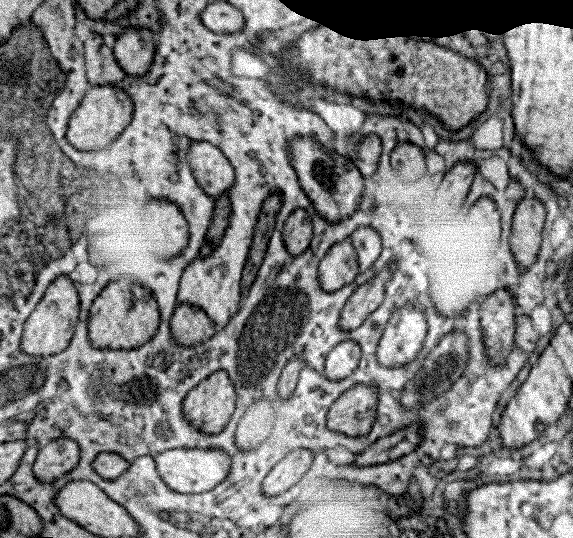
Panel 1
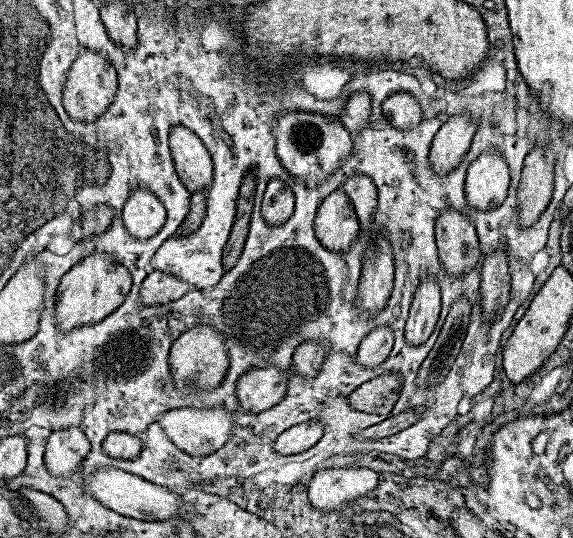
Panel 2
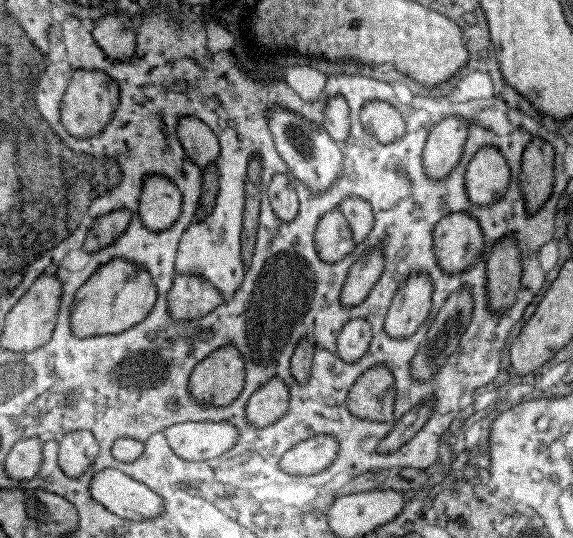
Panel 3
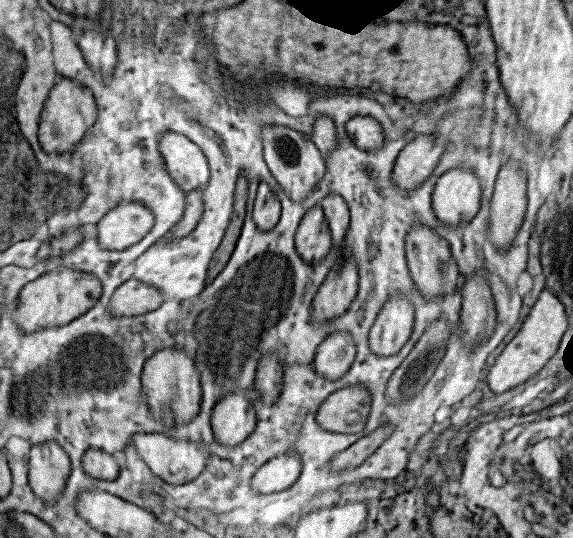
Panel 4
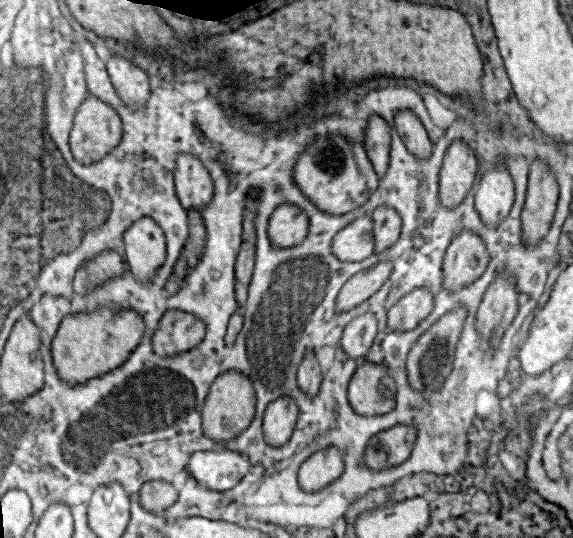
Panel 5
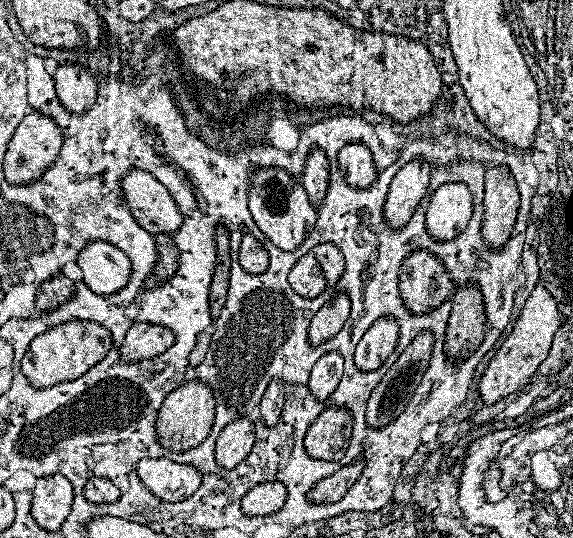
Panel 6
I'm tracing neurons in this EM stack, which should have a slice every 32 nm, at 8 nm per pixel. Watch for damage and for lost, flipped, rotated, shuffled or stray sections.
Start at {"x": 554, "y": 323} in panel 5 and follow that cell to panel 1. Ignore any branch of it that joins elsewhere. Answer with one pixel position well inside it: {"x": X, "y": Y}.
{"x": 544, "y": 399}

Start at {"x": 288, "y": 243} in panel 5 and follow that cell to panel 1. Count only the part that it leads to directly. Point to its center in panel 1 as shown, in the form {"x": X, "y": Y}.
{"x": 298, "y": 232}

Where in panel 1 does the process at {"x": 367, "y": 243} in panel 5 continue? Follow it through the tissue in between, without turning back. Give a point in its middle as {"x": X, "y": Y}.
{"x": 337, "y": 267}

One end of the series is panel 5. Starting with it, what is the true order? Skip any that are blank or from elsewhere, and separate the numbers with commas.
5, 6, 4, 2, 3, 1

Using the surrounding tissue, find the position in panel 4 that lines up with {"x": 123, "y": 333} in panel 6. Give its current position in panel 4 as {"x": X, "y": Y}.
{"x": 111, "y": 289}

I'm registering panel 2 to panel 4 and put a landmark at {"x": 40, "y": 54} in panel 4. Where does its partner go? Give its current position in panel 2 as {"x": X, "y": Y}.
{"x": 64, "y": 26}

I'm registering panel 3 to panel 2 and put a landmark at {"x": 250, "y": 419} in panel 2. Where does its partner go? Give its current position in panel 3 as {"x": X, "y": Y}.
{"x": 251, "y": 435}

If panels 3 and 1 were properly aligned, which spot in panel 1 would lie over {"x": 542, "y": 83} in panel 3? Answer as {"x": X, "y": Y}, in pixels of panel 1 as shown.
{"x": 547, "y": 139}

